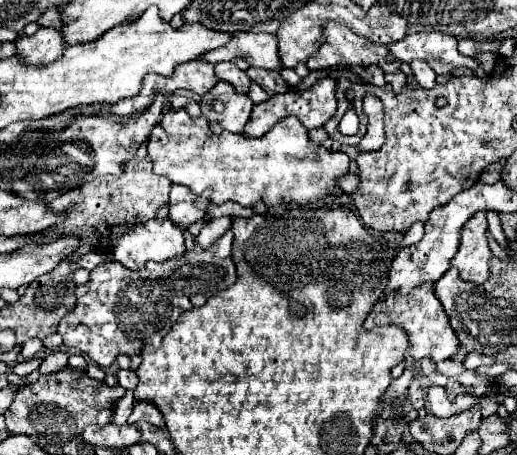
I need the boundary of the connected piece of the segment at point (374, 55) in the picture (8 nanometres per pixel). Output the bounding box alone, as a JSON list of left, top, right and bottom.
[305,21,399,73]

